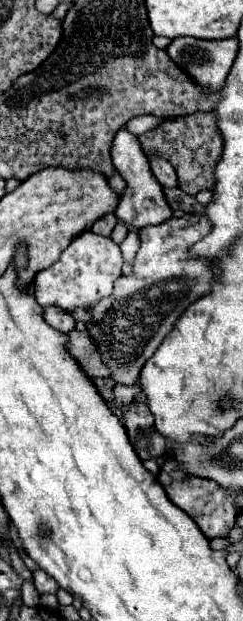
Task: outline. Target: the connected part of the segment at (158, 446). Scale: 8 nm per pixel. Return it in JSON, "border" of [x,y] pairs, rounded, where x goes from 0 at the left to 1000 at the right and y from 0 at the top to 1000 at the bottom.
{"border":[[[564,647],[506,663],[506,683],[523,689],[531,712],[547,715],[580,741],[663,738],[687,725],[687,705],[630,686],[630,667],[597,647]]]}

